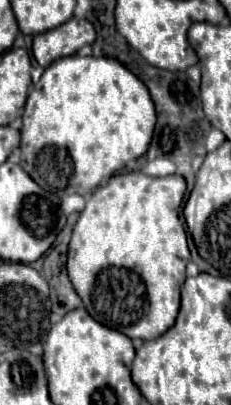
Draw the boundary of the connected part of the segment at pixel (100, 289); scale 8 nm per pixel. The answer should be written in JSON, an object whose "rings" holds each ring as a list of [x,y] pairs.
{"rings":[[[175,164],[175,174],[169,174],[169,176],[165,176],[165,178],[147,176],[147,174],[143,172],[143,169],[142,171],[117,173],[110,178],[105,186],[97,186],[97,188],[93,188],[93,192],[89,192],[89,194],[66,194],[63,196],[63,200],[61,200],[61,210],[63,210],[65,214],[81,212],[81,210],[85,208],[85,210],[81,212],[81,216],[79,216],[75,228],[73,228],[73,238],[71,238],[71,242],[69,242],[69,254],[67,254],[67,274],[69,280],[71,280],[73,288],[75,288],[75,292],[79,294],[79,298],[83,300],[85,310],[87,310],[89,314],[93,314],[93,318],[95,318],[97,322],[101,322],[101,324],[107,326],[107,328],[119,330],[121,334],[129,336],[131,340],[133,340],[133,338],[153,340],[153,338],[159,338],[163,332],[167,332],[167,328],[171,328],[171,324],[175,324],[175,318],[177,318],[177,312],[179,312],[179,288],[181,288],[183,280],[195,278],[195,276],[203,272],[210,274],[208,272],[210,265],[199,256],[193,238],[188,231],[186,232],[187,236],[185,236],[183,224],[181,224],[181,220],[179,220],[179,208],[181,208],[183,196],[185,196],[187,191],[187,183],[181,174],[177,174],[177,168],[179,168],[179,166]]]}

